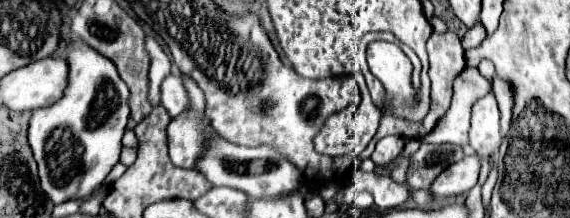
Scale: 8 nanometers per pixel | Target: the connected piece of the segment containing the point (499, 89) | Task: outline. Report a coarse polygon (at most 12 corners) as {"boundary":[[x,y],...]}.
{"boundary":[[493,79],[493,93],[501,109],[501,127],[511,125],[511,89],[503,79]]}

